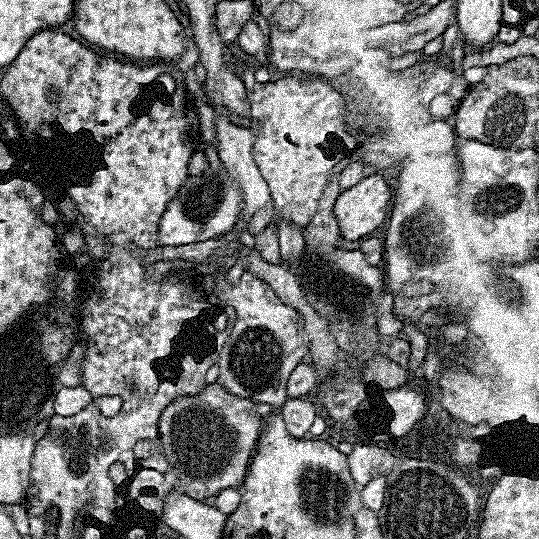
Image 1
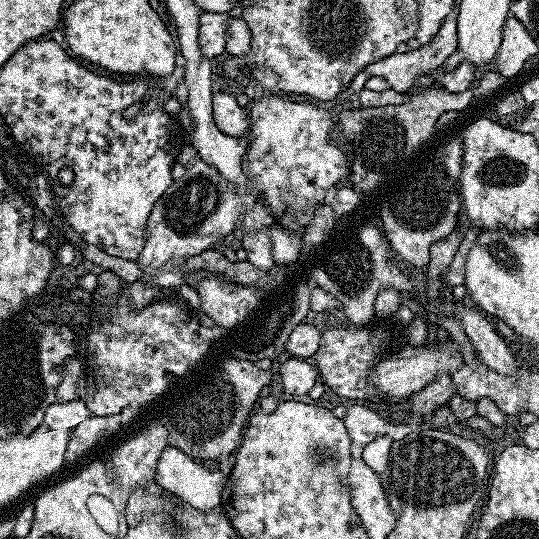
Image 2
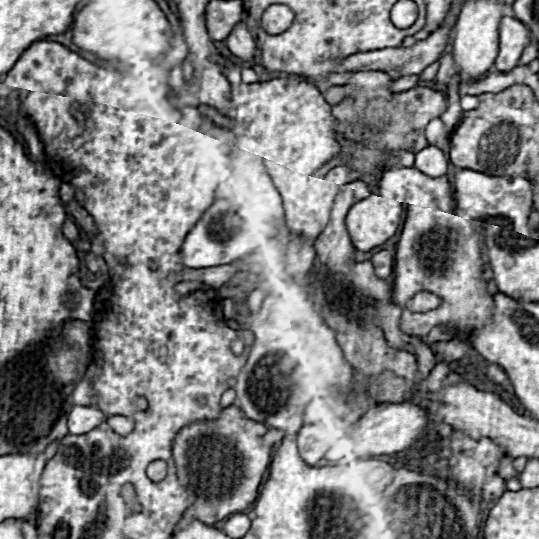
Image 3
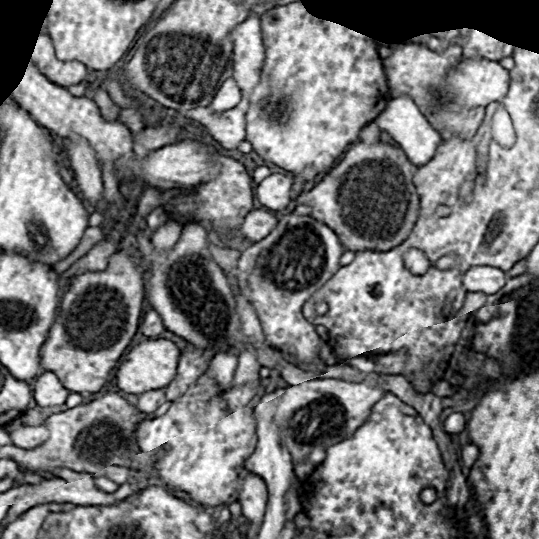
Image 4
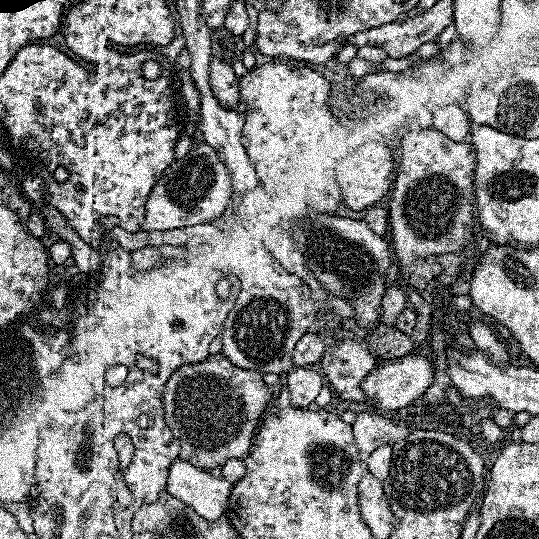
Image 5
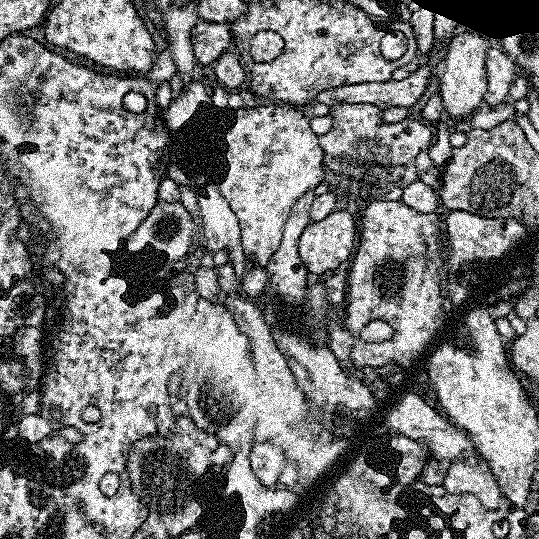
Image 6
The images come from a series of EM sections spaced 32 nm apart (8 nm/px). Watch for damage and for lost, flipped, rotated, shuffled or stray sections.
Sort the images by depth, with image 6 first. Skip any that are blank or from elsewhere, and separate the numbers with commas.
6, 3, 1, 5, 4, 2

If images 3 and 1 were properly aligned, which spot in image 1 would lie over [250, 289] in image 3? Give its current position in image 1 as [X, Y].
[229, 265]

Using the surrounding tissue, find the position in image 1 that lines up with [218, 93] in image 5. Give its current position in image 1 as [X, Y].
[231, 109]

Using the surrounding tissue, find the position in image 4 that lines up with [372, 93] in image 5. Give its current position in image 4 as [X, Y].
[95, 455]

